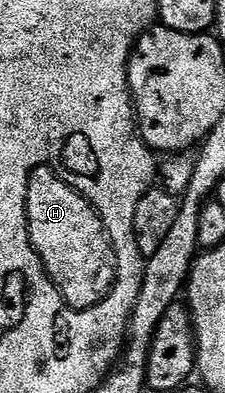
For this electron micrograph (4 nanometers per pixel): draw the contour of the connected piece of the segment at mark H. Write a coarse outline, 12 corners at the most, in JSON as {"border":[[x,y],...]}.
{"border":[[40,167],[27,232],[64,297],[87,311],[117,282],[119,254],[94,205]]}

